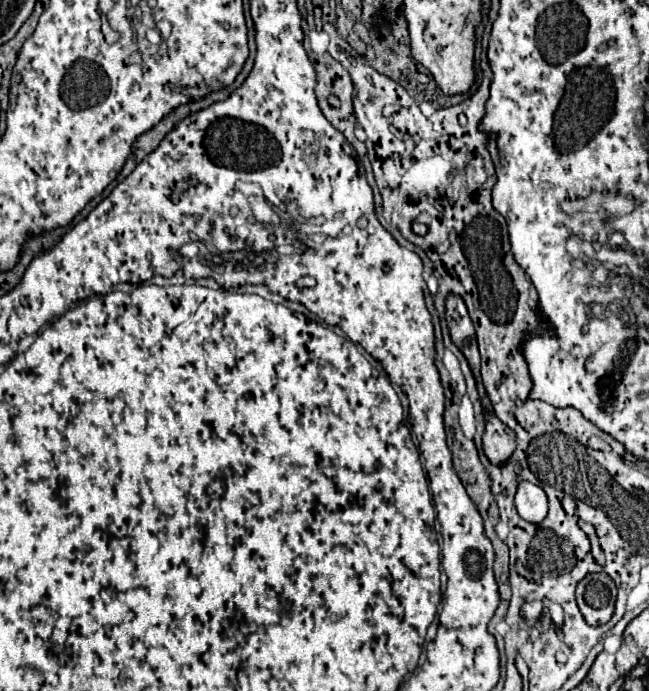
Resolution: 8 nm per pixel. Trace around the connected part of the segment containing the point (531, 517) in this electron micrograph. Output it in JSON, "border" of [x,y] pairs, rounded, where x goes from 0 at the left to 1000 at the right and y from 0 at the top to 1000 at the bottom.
{"border":[[[801,698],[801,706],[795,712],[795,738],[798,744],[817,755],[817,758],[835,758],[835,753],[844,744],[844,724],[841,715],[832,703],[817,700],[817,698]]]}

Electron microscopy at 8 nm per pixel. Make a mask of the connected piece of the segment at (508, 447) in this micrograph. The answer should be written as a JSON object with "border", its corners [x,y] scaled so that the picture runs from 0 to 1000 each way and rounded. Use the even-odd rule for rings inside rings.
{"border":[[[758,596],[749,599],[749,625],[746,625],[743,648],[752,666],[764,674],[777,674],[795,651],[792,625],[780,619],[780,614],[773,614]]]}

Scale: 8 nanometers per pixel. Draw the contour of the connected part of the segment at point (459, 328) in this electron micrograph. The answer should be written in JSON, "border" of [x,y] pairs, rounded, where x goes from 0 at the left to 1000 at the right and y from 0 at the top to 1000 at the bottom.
{"border":[[[690,428],[690,434],[687,434],[687,466],[690,466],[696,495],[715,509],[715,515],[718,515],[721,527],[727,527],[730,538],[737,538],[733,533],[740,527],[740,515],[737,515],[730,472],[721,457],[715,434],[709,434],[706,428]]]}

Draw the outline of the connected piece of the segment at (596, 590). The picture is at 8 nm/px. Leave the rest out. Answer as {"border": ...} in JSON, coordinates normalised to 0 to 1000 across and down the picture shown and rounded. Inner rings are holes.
{"border":[[[931,828],[906,831],[900,839],[891,842],[888,868],[900,897],[909,906],[934,903],[943,894],[949,871],[946,839]]]}

